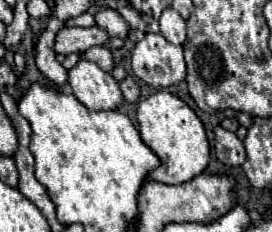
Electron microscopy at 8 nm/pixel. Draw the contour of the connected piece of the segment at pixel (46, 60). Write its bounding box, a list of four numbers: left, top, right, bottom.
[37,16,67,86]

